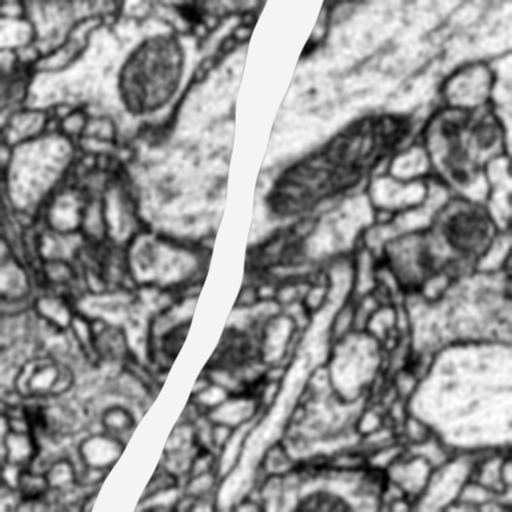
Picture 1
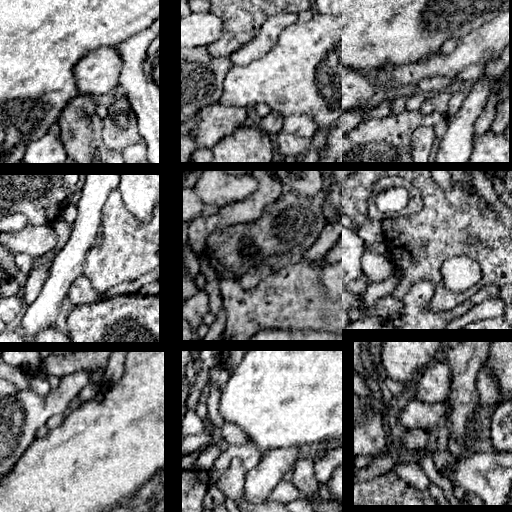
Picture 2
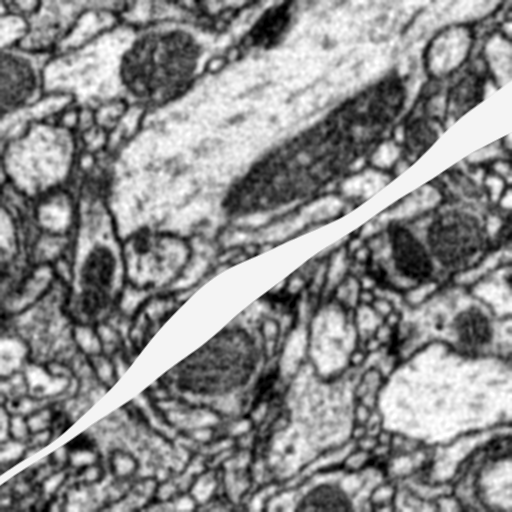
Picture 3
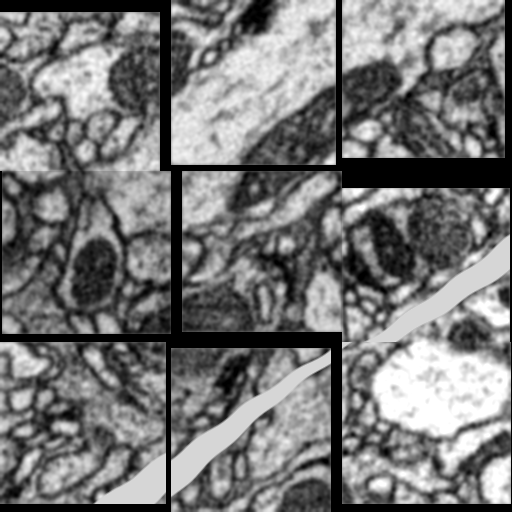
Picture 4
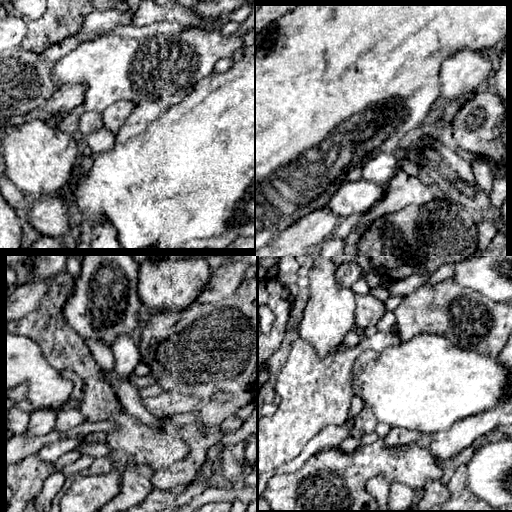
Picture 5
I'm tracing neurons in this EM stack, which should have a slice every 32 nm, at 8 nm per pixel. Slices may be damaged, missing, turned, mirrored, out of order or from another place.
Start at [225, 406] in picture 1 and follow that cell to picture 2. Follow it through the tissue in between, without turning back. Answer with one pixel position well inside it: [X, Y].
[37, 240]

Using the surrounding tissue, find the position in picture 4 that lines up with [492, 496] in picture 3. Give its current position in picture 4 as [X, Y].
[498, 495]

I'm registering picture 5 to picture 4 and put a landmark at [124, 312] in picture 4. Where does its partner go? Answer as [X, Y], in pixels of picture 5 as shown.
[139, 334]

